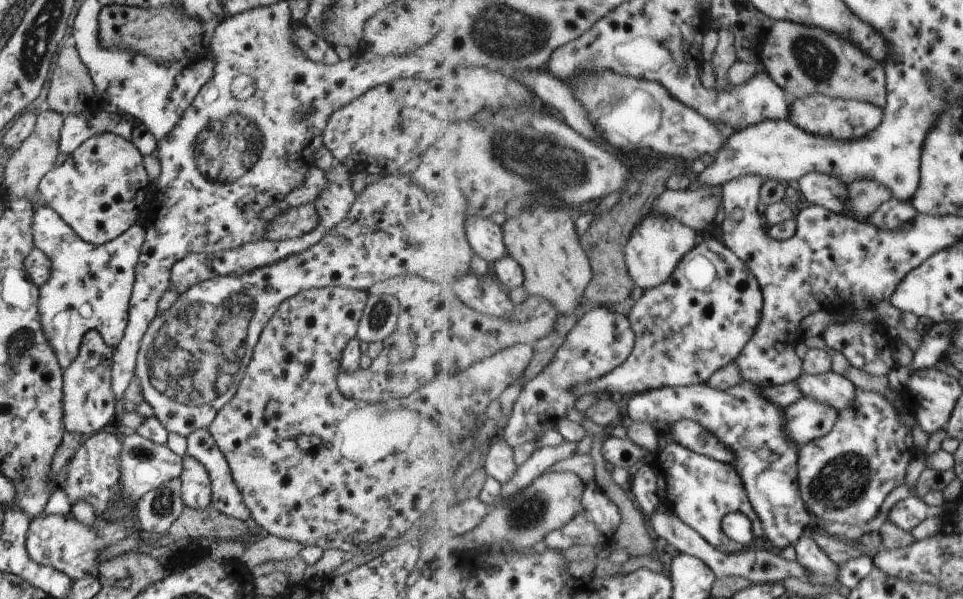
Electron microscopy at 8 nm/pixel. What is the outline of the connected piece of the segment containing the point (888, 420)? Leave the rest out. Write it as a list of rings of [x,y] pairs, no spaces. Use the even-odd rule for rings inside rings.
[[[856,390],[856,401],[843,409],[836,428],[816,441],[800,448],[800,487],[802,497],[810,512],[827,523],[837,521],[845,524],[865,524],[879,512],[885,498],[901,484],[905,484],[907,468],[917,455],[913,432],[899,418],[899,410],[885,394],[875,391]]]

